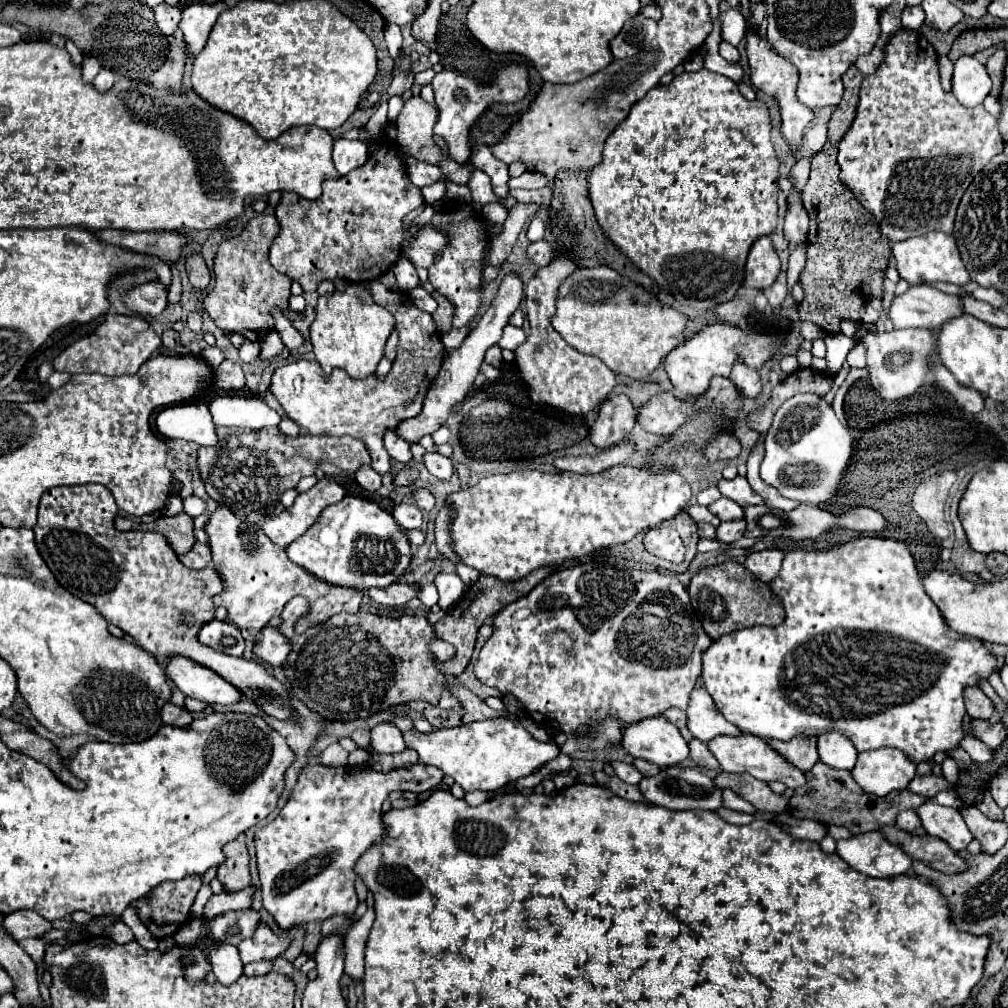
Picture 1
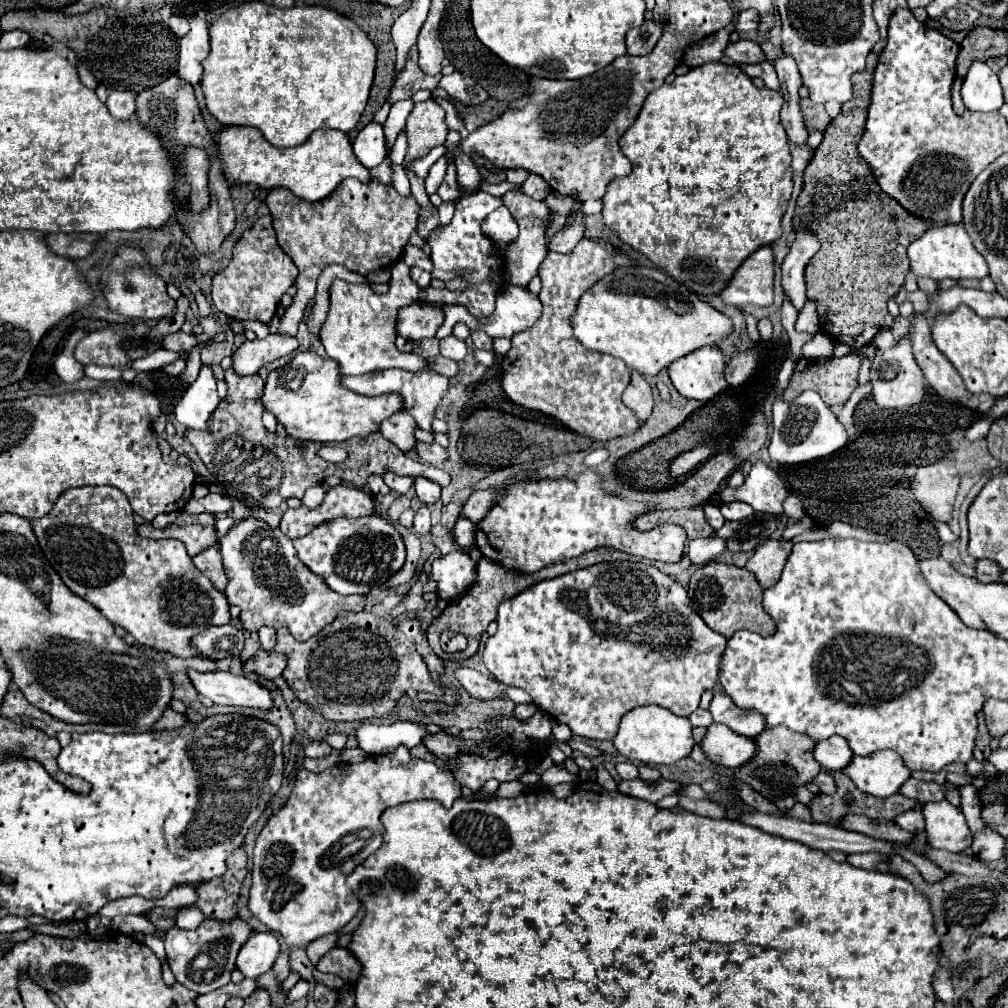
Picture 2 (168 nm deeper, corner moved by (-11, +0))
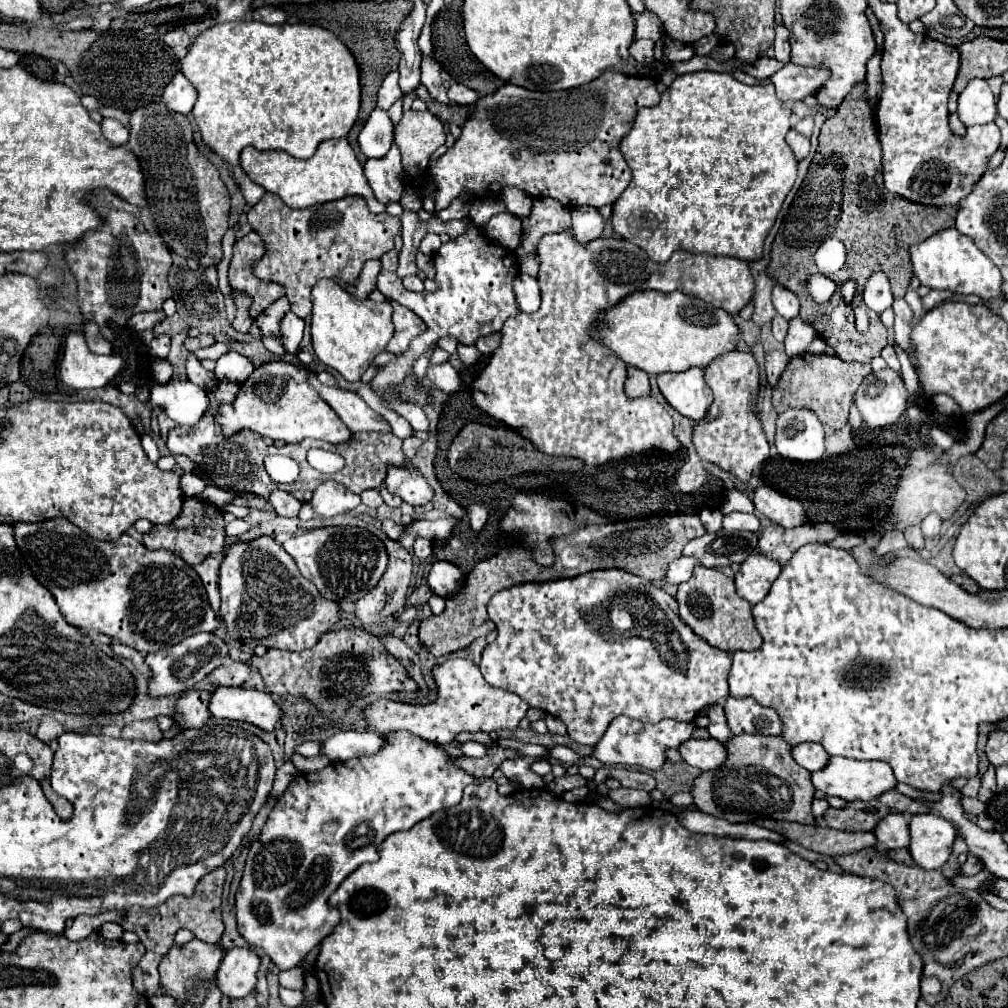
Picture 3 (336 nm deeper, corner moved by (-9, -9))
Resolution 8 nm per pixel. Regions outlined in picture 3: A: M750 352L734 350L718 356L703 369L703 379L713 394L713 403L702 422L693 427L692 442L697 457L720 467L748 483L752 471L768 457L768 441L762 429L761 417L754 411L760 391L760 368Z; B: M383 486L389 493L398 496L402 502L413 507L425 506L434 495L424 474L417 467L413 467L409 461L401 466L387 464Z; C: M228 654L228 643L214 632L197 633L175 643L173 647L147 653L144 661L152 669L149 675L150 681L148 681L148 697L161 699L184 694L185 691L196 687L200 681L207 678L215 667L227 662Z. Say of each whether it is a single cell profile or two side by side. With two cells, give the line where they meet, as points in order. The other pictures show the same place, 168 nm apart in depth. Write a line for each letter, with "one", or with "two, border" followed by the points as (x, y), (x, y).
A: one
B: one
C: one

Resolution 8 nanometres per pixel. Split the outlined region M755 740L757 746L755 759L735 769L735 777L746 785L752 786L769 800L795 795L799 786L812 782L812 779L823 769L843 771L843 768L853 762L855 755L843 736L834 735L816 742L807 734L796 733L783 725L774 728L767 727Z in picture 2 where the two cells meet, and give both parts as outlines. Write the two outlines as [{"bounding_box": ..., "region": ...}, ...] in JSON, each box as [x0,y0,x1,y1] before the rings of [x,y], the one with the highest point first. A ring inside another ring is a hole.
[{"bounding_box":[735,726,823,799],"region":[[[778,726],[764,729],[756,740],[756,757],[747,765],[735,769],[735,777],[739,781],[752,786],[767,799],[778,799],[787,795],[795,795],[799,786],[808,782],[823,770],[820,763],[814,758],[816,741],[807,734],[796,733],[787,726]]]},{"bounding_box":[814,735,855,771],"region":[[[834,735],[821,742],[816,742],[814,758],[826,771],[840,770],[846,768],[853,762],[855,754],[843,736]]]}]

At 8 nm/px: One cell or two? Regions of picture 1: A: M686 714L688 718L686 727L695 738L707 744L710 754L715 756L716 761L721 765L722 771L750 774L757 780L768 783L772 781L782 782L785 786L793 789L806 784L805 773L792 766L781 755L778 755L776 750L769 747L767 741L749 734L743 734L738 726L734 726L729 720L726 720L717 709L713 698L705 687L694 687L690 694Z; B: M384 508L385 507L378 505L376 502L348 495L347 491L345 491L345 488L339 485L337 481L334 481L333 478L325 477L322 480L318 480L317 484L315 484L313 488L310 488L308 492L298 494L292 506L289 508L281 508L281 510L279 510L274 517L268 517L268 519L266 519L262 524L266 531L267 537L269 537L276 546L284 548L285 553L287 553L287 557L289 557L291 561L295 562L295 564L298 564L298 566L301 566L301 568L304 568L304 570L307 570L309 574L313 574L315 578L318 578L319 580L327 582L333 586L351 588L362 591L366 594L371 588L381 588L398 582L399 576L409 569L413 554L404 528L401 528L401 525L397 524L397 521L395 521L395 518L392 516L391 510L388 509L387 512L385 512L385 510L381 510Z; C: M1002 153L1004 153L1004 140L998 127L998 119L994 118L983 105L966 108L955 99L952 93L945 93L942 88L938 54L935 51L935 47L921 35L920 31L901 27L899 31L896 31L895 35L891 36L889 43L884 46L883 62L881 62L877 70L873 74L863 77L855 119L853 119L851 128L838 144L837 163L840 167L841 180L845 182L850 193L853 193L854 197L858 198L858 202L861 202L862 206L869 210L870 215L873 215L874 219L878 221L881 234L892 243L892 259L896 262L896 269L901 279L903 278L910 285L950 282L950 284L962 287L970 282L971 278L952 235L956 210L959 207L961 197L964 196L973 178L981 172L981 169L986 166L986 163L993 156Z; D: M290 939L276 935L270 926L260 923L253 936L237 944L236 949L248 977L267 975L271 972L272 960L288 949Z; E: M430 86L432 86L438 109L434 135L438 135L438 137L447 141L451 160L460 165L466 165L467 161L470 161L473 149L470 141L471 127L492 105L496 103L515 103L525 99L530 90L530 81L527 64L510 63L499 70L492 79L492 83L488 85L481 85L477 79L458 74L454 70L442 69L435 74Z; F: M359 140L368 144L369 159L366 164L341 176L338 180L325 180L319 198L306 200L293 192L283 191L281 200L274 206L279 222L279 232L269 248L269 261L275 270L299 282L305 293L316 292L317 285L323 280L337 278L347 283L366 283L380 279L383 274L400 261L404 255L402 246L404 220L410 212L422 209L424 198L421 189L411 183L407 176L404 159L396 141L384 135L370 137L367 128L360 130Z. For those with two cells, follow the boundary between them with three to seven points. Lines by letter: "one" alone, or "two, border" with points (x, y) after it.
A: two, border (742, 733), (739, 735), (720, 734), (705, 742)
B: two, border (347, 495), (331, 503), (303, 533), (284, 548)
C: two, border (951, 233), (933, 230), (892, 243)
D: two, border (271, 961), (259, 959), (244, 965)
E: one
F: one

